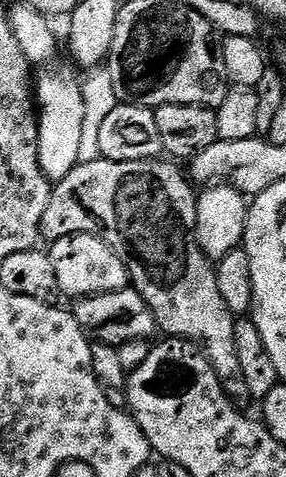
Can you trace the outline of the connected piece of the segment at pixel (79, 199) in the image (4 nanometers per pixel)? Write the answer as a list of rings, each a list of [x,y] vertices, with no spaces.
[[[101,157],[93,162],[79,163],[62,179],[62,181],[55,183],[50,204],[46,204],[46,216],[42,216],[40,232],[43,241],[48,244],[57,242],[63,238],[69,238],[75,234],[89,234],[95,238],[102,239],[102,241],[104,241],[104,243],[106,243],[126,264],[131,285],[142,296],[142,300],[146,300],[146,304],[150,304],[150,312],[154,312],[157,327],[159,327],[163,333],[165,330],[165,335],[167,335],[168,338],[183,338],[185,342],[190,342],[194,346],[199,346],[200,350],[207,356],[208,363],[214,368],[214,372],[218,376],[218,380],[222,384],[222,388],[227,392],[229,398],[232,399],[233,403],[244,404],[244,402],[247,403],[250,399],[250,388],[246,388],[246,376],[242,376],[242,364],[238,360],[238,347],[234,340],[236,318],[230,312],[230,308],[226,308],[226,300],[222,300],[222,292],[218,292],[216,267],[212,259],[205,256],[202,252],[202,248],[198,244],[198,236],[196,235],[197,187],[190,181],[189,175],[185,173],[185,171],[183,174],[175,165],[179,166],[175,161],[161,160],[160,158],[115,162],[109,158]]]

